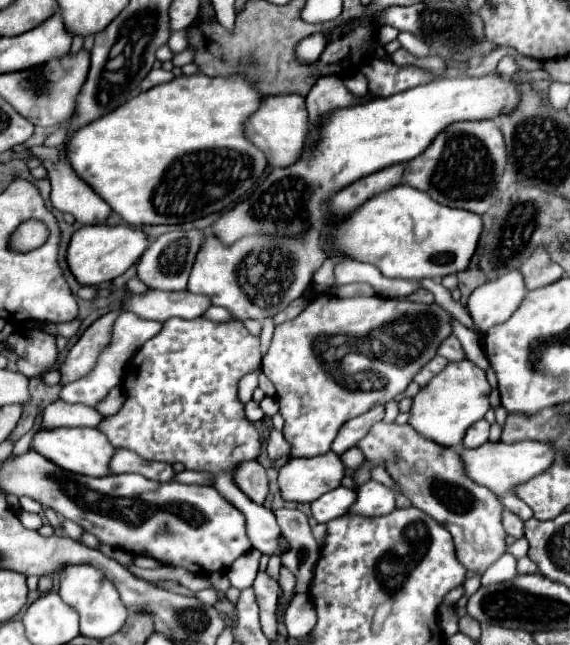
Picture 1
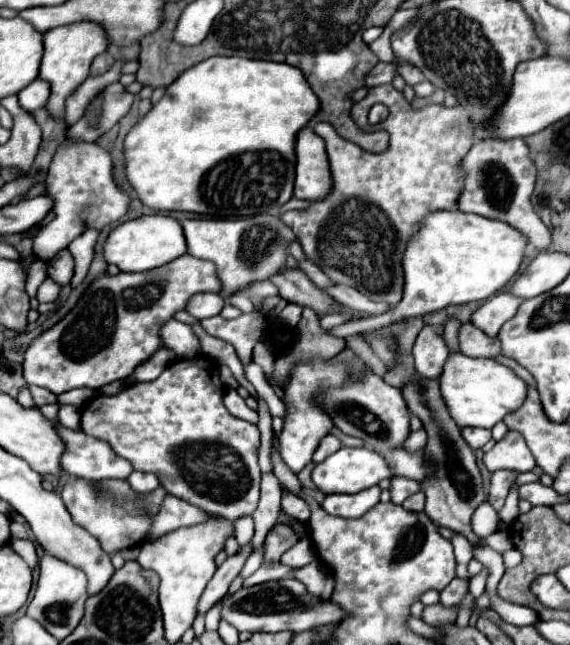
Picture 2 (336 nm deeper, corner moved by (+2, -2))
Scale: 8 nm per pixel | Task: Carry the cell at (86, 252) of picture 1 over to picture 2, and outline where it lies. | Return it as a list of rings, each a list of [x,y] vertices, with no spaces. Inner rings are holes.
[[[145,215],[117,225],[103,243],[103,259],[125,273],[147,271],[185,255],[185,237],[179,221],[165,215]]]

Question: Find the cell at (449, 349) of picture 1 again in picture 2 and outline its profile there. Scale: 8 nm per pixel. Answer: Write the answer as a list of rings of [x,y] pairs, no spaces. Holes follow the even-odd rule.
[[[333,285],[327,289],[339,303],[343,303],[345,307],[353,309],[353,311],[361,311],[367,315],[383,315],[385,311],[393,309],[389,303],[373,303],[367,295],[363,295],[361,291],[353,289],[353,287],[341,287],[341,285]]]

